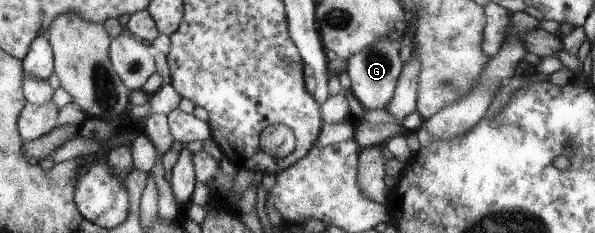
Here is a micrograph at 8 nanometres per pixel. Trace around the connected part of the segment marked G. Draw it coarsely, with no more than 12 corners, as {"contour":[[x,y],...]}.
{"contour":[[379,39],[347,59],[365,110],[387,108],[403,68],[399,42]]}

